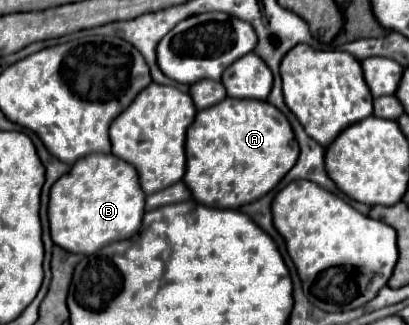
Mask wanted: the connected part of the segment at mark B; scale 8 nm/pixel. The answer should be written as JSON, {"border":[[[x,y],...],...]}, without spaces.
{"border":[[[93,153],[83,159],[79,159],[69,173],[65,173],[53,187],[51,187],[51,199],[49,199],[49,225],[51,225],[51,239],[55,245],[63,247],[71,253],[91,255],[99,251],[99,247],[105,247],[107,243],[129,239],[139,231],[145,215],[145,193],[139,187],[139,175],[135,167],[131,167],[127,161],[115,157],[115,155],[103,155]]]}

